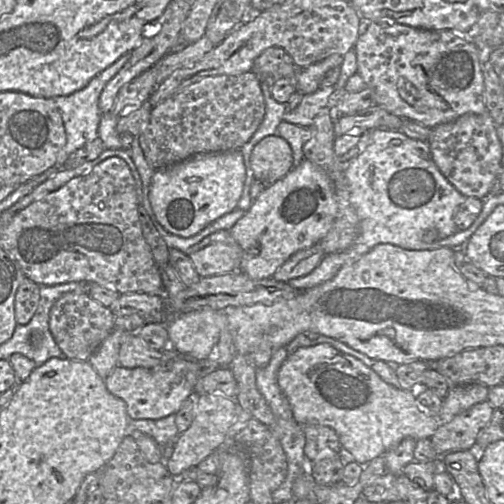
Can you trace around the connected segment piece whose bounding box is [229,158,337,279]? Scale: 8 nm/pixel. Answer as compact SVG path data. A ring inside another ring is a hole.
M303 158L285 176L266 186L229 230L243 252L238 271L252 279L271 278L290 256L319 243L331 228L336 214L331 179L323 169Z

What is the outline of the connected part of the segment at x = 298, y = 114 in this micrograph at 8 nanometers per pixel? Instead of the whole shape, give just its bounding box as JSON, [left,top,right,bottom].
[283,86,335,127]

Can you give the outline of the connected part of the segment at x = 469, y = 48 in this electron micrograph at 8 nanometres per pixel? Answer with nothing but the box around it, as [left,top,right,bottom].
[354,22,486,128]

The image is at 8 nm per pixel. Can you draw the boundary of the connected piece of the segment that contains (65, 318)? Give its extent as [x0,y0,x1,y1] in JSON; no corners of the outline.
[49,292,115,362]

